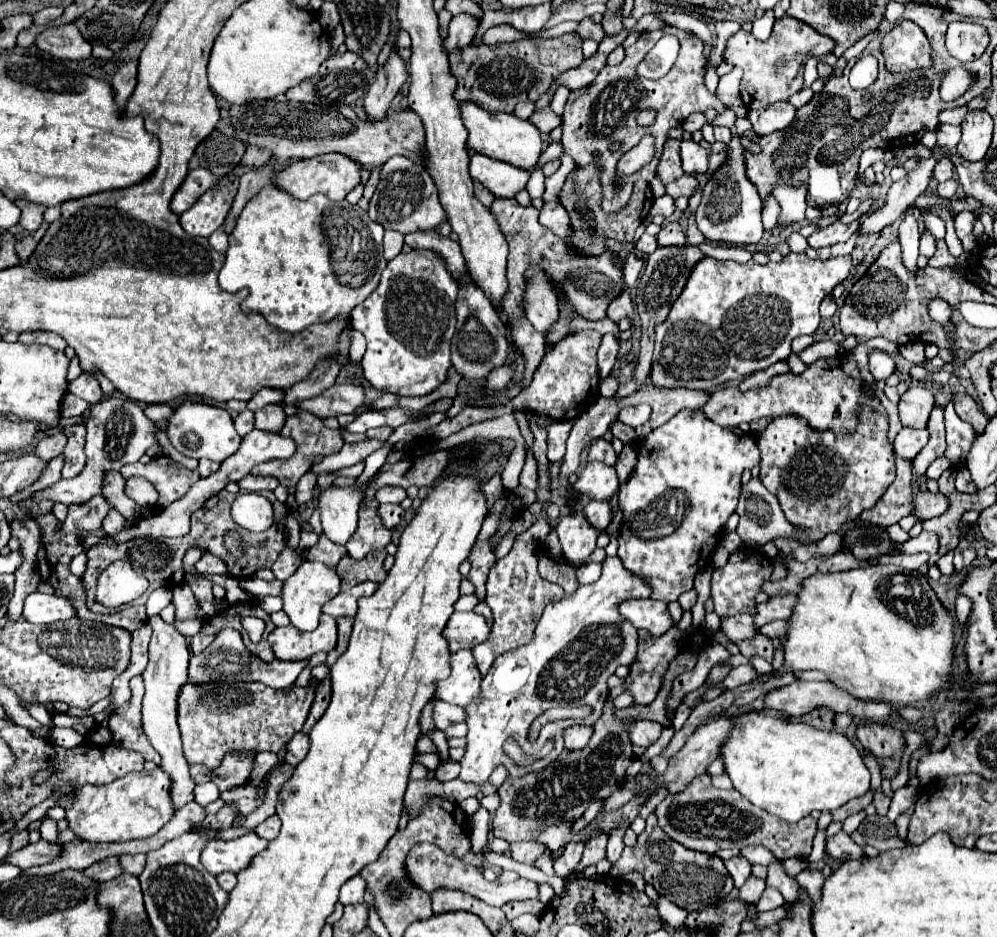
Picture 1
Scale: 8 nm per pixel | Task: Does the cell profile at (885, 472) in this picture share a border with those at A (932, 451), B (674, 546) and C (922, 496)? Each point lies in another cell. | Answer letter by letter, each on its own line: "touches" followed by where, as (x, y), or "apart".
A: apart
B: touches (758, 450)
C: apart

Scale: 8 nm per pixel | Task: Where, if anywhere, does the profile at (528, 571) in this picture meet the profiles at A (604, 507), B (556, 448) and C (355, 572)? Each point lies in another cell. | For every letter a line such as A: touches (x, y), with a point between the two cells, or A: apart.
A: apart
B: apart
C: apart

